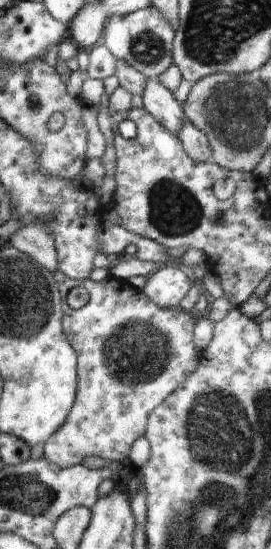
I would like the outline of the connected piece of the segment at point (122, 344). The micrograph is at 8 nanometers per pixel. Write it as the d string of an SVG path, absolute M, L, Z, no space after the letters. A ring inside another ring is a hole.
M59 270L54 274L55 281L57 282L63 306L63 315L62 319L63 324L63 333L67 338L71 347L75 350L77 354L77 363L76 363L76 372L77 372L77 393L75 405L73 406L72 412L69 414L67 420L65 420L64 426L61 426L61 429L53 434L45 442L45 453L44 458L54 466L57 466L61 469L67 469L76 465L82 465L85 458L93 456L93 458L102 458L108 463L115 461L124 461L126 458L129 458L132 445L135 443L137 438L141 438L146 434L146 427L148 426L149 416L153 413L153 410L159 404L162 404L171 394L174 394L180 387L183 382L198 368L200 362L200 352L194 348L193 344L193 333L194 328L199 318L201 317L198 313L193 312L191 314L185 313L181 309L161 309L157 307L153 302L150 302L147 299L147 296L136 288L133 281L127 280L118 280L110 275L108 278L105 278L101 281L93 281L86 279L83 281L69 279L65 277ZM75 287L83 287L87 292L89 292L89 302L79 310L73 310L66 304L66 297L69 294L70 290Z

